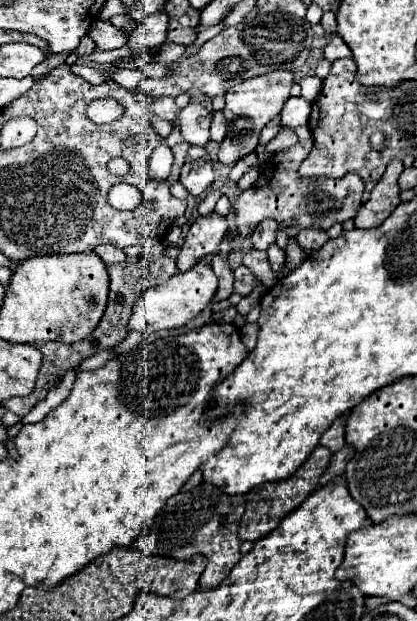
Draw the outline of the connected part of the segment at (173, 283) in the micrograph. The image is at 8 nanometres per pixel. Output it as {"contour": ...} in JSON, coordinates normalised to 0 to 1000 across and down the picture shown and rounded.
{"contour":[[[470,424],[470,430],[460,430],[451,436],[412,443],[398,456],[350,465],[321,491],[307,527],[321,533],[336,533],[345,539],[360,539],[384,530],[436,527],[460,510],[470,510],[489,494],[499,494],[508,475],[518,472],[518,462],[523,462],[523,449],[518,449],[508,430],[494,424]]]}

